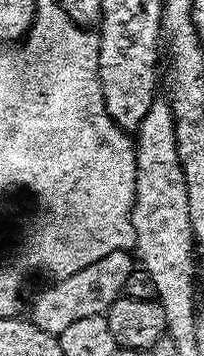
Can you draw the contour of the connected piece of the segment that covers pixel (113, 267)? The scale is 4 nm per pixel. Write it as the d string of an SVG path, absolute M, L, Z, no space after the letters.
M127 250L110 253L72 275L51 282L37 295L29 318L50 336L57 336L77 319L105 314L115 298L123 294L125 281L135 267L135 260Z

